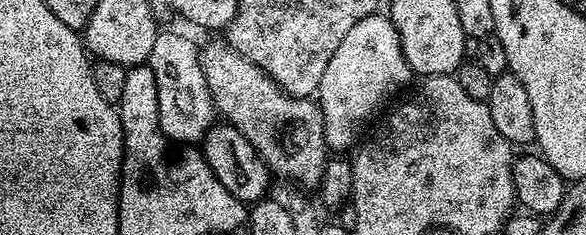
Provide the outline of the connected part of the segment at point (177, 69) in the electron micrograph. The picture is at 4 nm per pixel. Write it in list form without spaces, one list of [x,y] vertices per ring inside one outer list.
[[[171,29],[160,30],[153,45],[153,53],[149,53],[146,62],[146,66],[153,69],[153,77],[157,80],[159,124],[172,143],[199,145],[217,123],[215,103],[211,100],[209,85],[201,69],[201,47],[189,36],[167,30]]]

